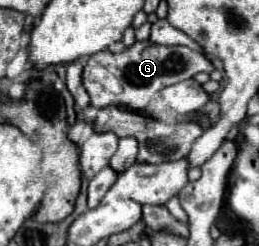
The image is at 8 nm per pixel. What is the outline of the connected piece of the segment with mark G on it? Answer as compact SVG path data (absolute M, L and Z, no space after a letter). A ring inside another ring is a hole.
M135 41L123 53L99 51L95 55L89 55L83 69L83 87L87 89L93 107L125 105L133 111L141 111L149 103L153 93L161 91L163 87L191 79L201 71L211 73L213 69L213 63L205 55L191 51L189 47L165 47L151 41Z

